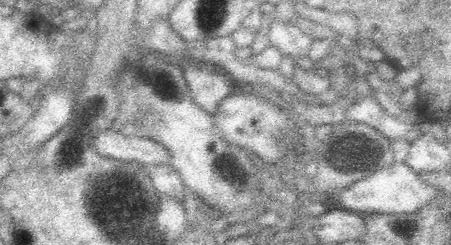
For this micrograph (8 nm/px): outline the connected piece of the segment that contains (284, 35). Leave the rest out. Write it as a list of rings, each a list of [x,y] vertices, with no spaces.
[[[273,21],[269,31],[271,43],[283,53],[283,55],[307,55],[311,47],[311,37],[305,35],[299,27],[287,25],[281,21]]]

